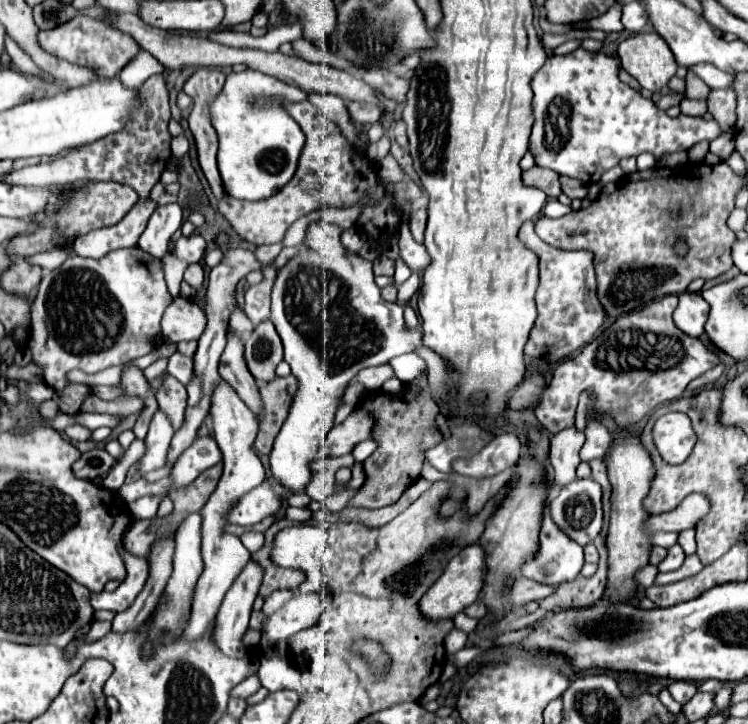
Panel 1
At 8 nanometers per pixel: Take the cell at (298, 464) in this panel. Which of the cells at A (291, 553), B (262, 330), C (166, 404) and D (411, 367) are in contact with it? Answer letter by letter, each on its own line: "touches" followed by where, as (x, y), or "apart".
A: apart
B: touches (279, 337)
C: apart
D: touches (399, 355)

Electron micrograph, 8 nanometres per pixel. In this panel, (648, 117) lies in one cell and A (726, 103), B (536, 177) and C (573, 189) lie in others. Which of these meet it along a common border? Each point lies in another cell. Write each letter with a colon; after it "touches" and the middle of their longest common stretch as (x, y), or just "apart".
A: touches (718, 125)
B: touches (548, 168)
C: touches (575, 178)

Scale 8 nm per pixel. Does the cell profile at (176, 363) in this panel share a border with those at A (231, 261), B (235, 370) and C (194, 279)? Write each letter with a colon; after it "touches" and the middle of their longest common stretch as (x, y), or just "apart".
A: touches (192, 371)
B: apart
C: apart

